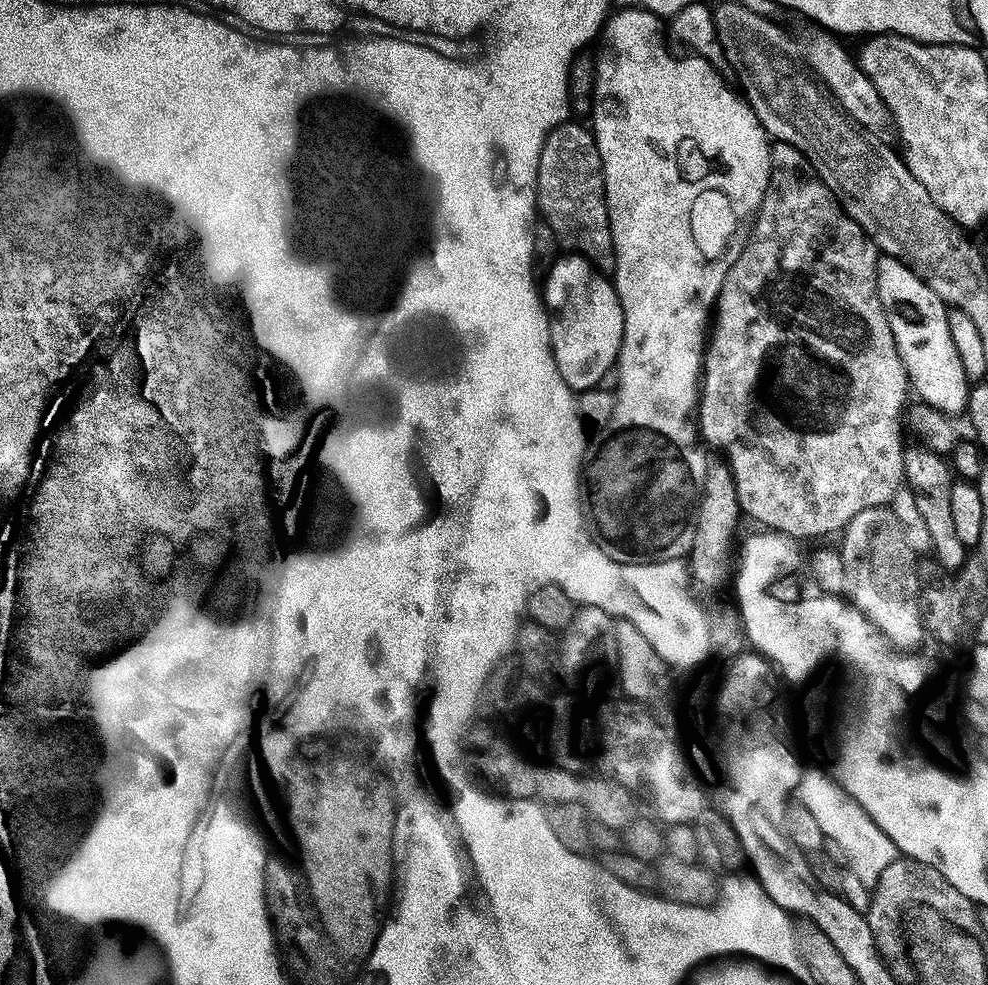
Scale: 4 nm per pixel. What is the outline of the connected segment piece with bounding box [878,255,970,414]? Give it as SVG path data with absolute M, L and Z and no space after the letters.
M881 255L878 262L878 298L882 298L882 310L886 310L911 391L940 412L963 413L968 407L970 381L958 359L958 350L954 350L954 338L950 338L948 308L944 301L901 260L885 255Z

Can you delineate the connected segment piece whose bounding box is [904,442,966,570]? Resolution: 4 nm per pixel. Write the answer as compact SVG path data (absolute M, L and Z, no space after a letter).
M921 442L909 443L904 449L904 479L907 487L914 494L914 502L918 502L918 510L930 529L932 539L931 555L944 570L959 570L966 559L966 549L962 538L954 527L952 508L950 506L950 490L954 483L954 472L949 461Z

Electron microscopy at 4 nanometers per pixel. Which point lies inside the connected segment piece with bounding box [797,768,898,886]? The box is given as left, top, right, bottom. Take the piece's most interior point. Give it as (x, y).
(870, 850)

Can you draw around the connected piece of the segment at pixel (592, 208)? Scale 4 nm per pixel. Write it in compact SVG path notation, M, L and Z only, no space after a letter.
M565 122L549 132L538 158L538 178L536 179L536 206L539 215L554 230L559 243L569 253L585 256L601 272L608 274L616 267L616 247L612 241L608 202L604 199L604 163L596 145L596 137L583 123Z

